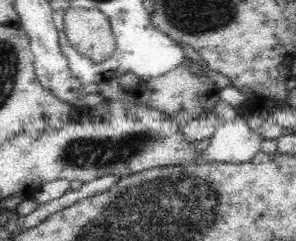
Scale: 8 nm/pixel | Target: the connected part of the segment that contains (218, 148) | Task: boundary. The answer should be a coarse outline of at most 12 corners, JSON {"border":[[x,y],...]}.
{"border":[[243,118],[223,122],[202,161],[242,164],[262,151]]}

